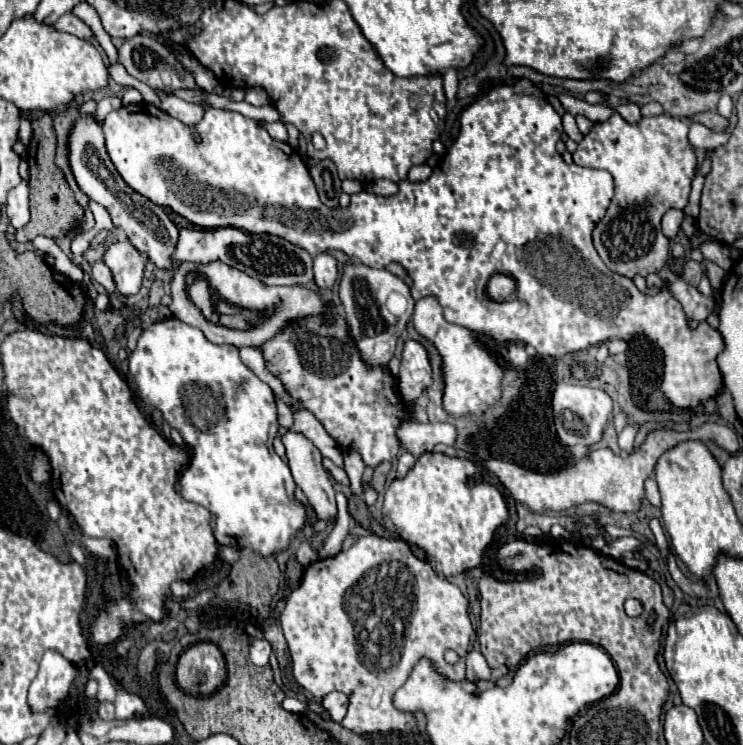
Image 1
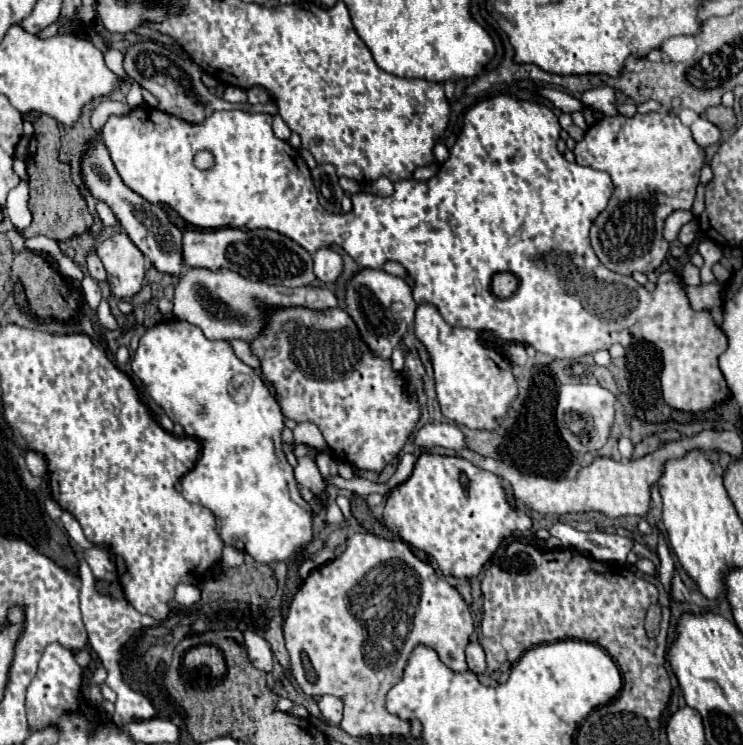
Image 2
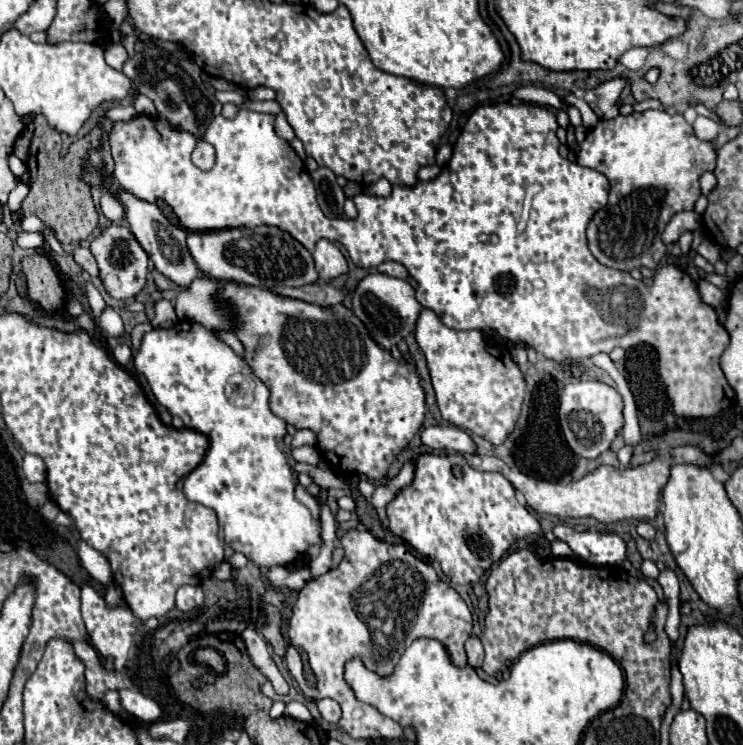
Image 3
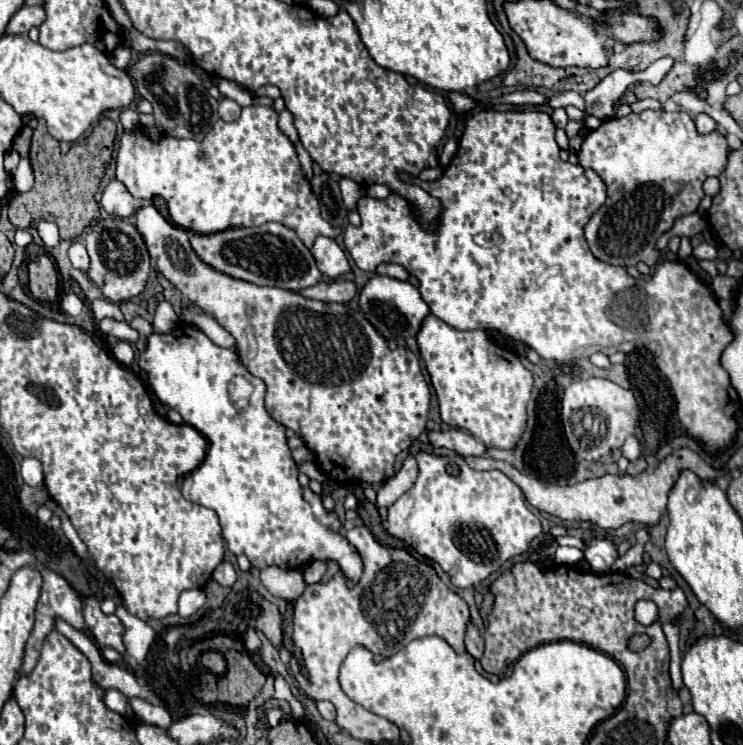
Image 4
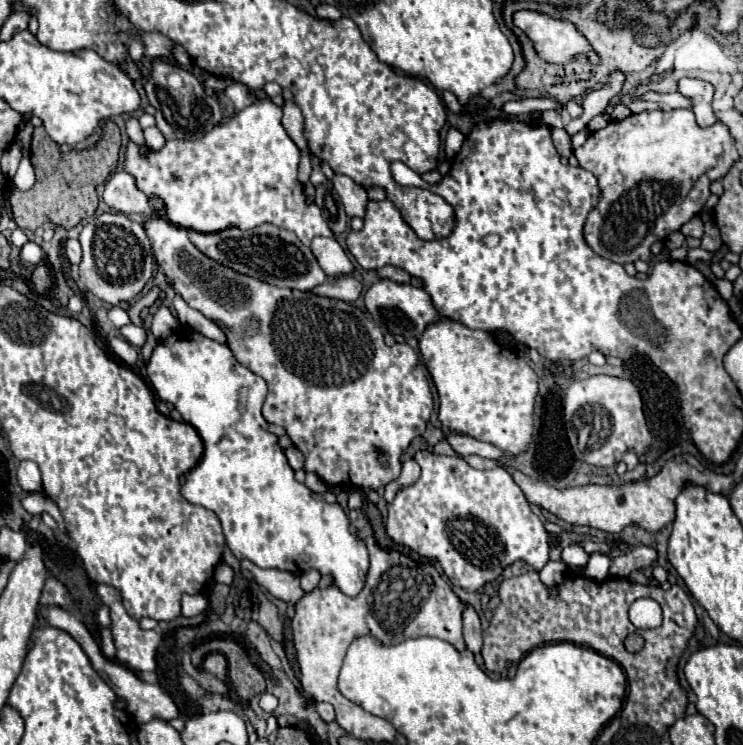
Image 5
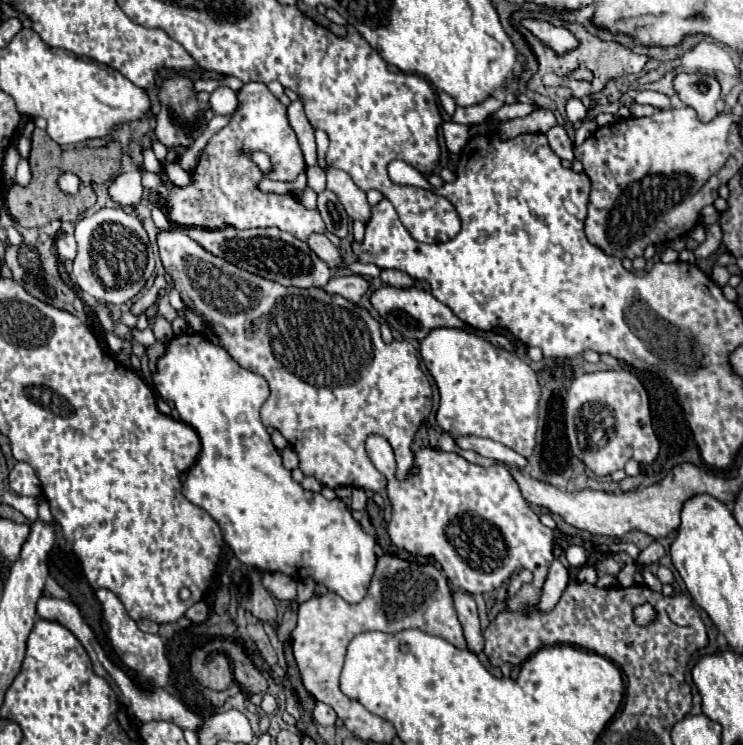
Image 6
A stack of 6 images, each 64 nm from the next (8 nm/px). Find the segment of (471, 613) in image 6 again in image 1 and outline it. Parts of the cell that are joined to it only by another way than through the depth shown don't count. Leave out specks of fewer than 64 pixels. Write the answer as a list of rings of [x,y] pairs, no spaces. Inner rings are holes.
[[[470,650],[466,656],[466,680],[478,682],[478,680],[492,680],[490,668],[484,660],[484,656],[478,650]]]

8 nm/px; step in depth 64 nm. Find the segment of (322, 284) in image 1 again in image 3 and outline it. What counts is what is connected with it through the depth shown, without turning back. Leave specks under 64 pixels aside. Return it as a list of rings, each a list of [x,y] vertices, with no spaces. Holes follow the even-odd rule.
[[[320,240],[314,250],[314,262],[316,262],[316,272],[324,282],[330,282],[344,274],[348,270],[346,258],[342,252],[330,242],[330,240]]]

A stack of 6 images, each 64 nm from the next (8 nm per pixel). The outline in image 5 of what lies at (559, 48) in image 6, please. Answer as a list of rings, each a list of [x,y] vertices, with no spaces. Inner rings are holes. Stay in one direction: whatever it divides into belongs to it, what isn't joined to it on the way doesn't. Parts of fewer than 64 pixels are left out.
[[[518,10],[512,14],[512,22],[530,38],[536,54],[550,64],[568,64],[576,56],[586,56],[586,60],[590,64],[600,64],[600,56],[594,52],[588,38],[578,30],[576,24],[572,24],[568,20],[558,20],[544,12],[538,12],[538,10]]]

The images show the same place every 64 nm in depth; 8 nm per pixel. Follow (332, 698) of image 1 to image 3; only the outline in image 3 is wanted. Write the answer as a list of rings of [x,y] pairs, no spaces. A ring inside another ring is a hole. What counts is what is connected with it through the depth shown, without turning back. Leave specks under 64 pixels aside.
[[[322,698],[320,704],[318,704],[318,710],[322,714],[324,720],[328,720],[330,724],[338,724],[340,716],[342,716],[342,710],[340,710],[340,704],[332,698]]]

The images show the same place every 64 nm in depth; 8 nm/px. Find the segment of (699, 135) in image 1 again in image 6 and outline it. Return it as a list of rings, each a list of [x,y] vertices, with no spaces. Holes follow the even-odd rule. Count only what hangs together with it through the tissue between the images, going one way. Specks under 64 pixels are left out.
[[[678,74],[674,78],[676,96],[690,108],[696,110],[700,122],[716,118],[714,102],[720,98],[720,84],[712,76],[704,74]]]

